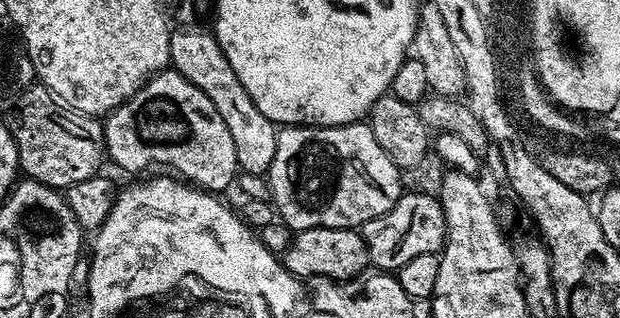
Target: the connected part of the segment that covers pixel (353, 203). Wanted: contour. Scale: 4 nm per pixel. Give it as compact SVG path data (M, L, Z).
M368 123L278 128L275 159L267 174L276 216L293 231L320 225L357 229L395 207L403 192L401 177L402 170L375 143Z

